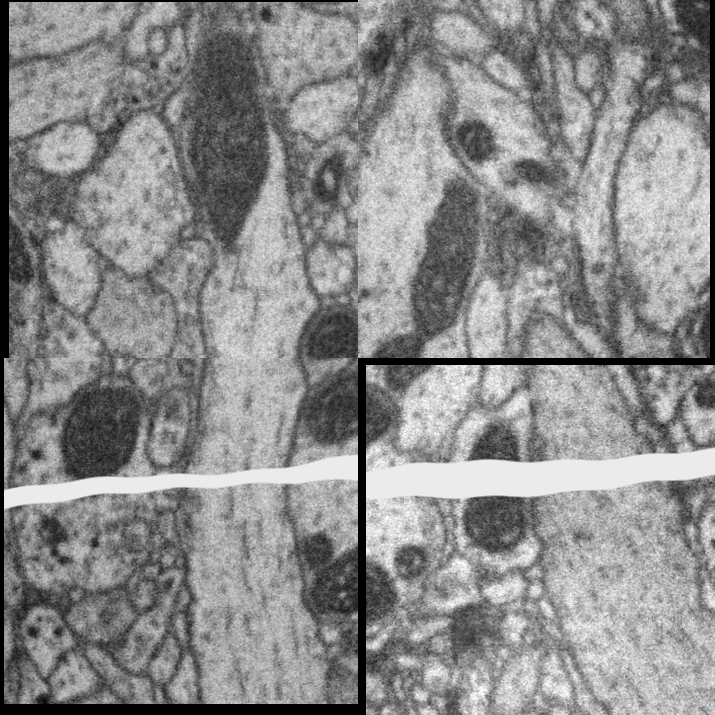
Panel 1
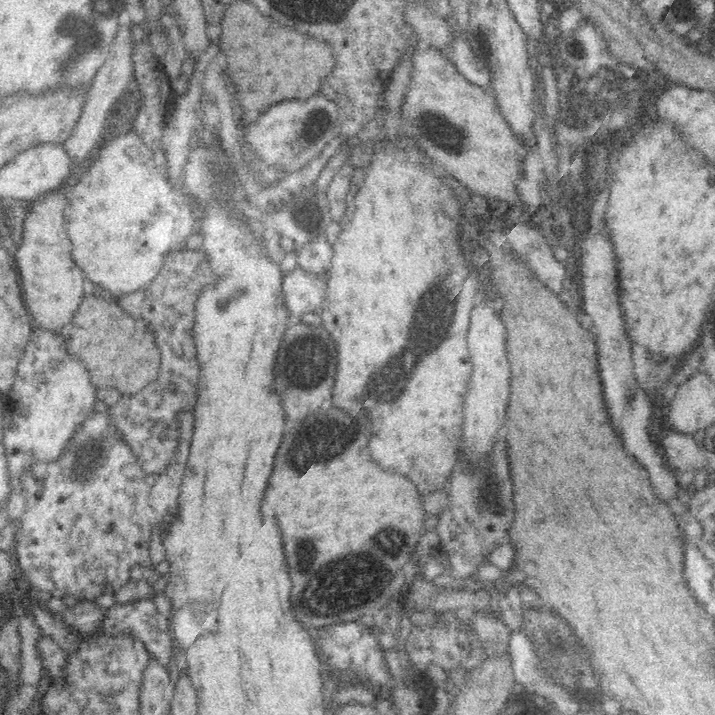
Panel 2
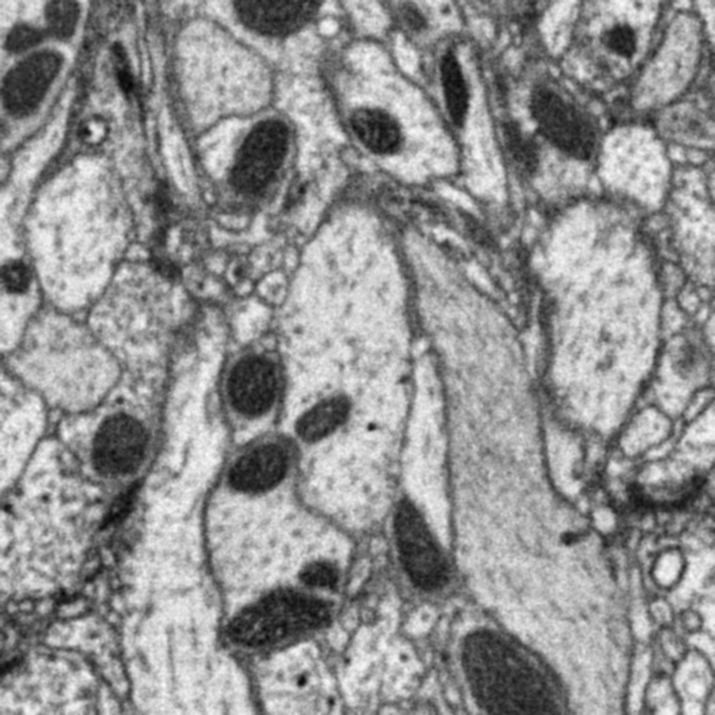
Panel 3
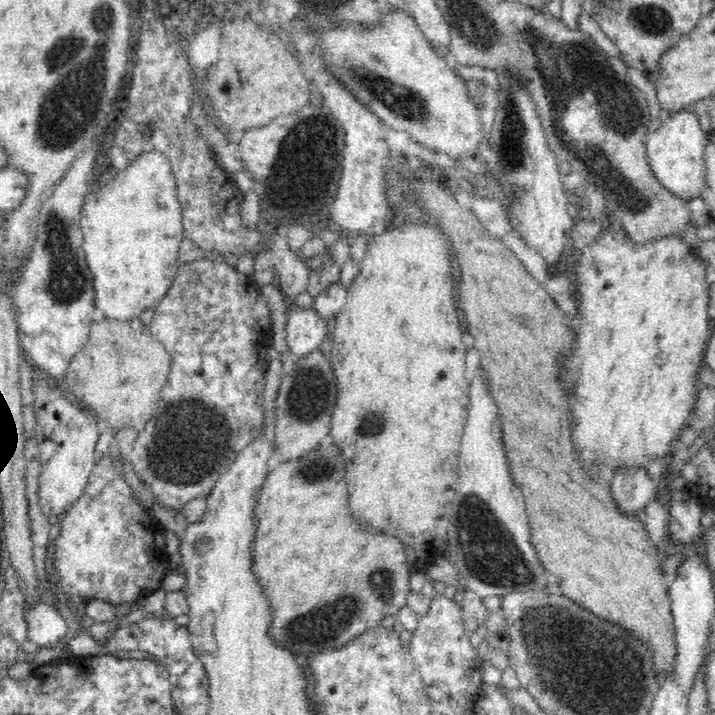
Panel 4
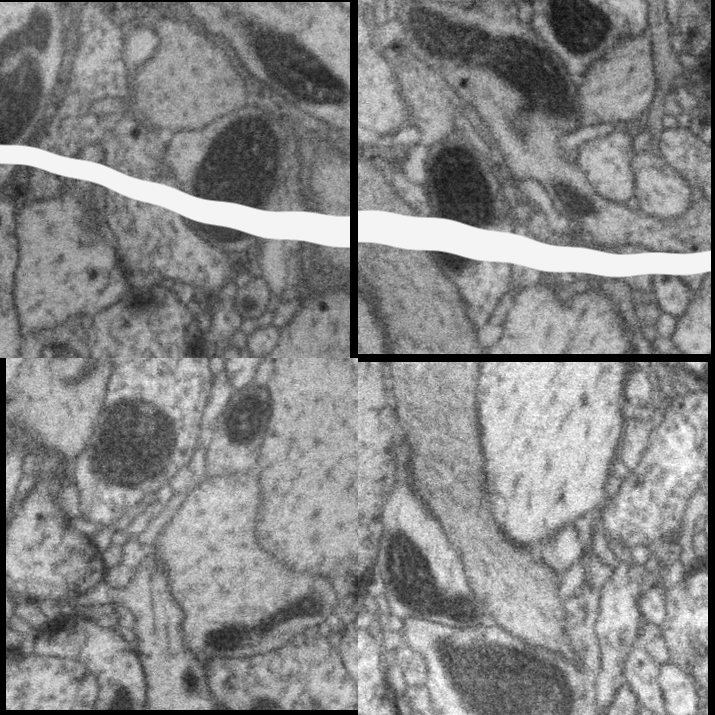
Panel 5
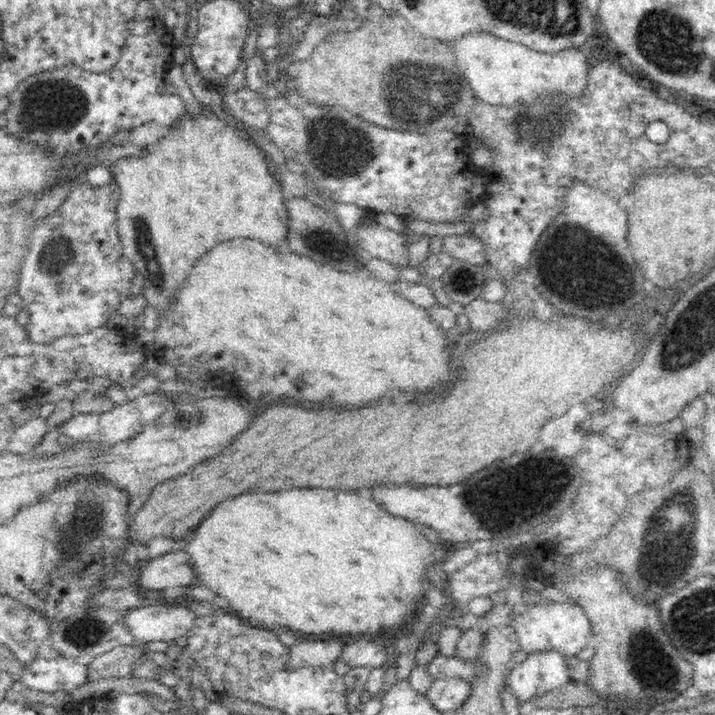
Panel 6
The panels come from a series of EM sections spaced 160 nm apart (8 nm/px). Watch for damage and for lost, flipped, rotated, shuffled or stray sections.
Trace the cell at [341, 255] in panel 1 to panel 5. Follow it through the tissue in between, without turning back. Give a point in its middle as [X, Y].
[244, 361]

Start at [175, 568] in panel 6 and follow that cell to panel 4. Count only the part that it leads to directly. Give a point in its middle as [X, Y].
[633, 490]

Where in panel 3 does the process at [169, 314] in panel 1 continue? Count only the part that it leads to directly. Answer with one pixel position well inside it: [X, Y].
[58, 357]

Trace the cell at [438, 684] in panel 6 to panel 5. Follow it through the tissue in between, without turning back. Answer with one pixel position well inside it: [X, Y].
[674, 296]

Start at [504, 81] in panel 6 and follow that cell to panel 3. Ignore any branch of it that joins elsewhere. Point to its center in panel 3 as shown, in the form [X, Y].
[79, 223]

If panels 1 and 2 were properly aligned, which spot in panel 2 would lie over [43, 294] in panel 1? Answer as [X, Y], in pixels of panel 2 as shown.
[32, 310]

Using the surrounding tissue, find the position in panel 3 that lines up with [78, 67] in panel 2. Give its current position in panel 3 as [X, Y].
[45, 74]

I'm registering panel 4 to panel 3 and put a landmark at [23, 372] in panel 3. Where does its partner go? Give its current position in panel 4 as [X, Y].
[90, 375]

